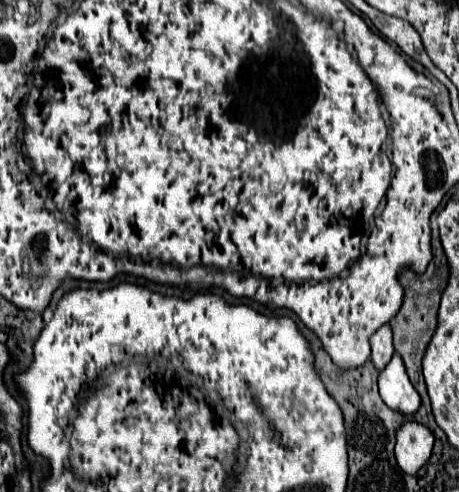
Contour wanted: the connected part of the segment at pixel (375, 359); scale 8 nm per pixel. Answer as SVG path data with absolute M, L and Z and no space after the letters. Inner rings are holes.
M382 325L372 337L372 363L376 365L376 369L384 369L384 365L390 361L392 353L394 353L394 345L392 345L392 329L390 325Z

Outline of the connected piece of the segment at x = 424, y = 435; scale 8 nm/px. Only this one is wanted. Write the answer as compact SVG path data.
M414 419L400 425L400 429L396 429L396 447L394 447L400 469L410 475L416 473L430 459L432 445L434 435L426 425Z

